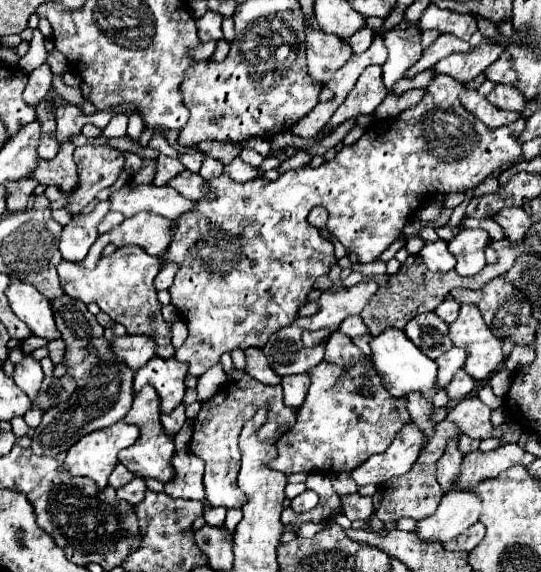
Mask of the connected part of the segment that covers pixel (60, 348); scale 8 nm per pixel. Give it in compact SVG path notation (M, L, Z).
M59 340L59 342L51 342L47 346L49 346L49 358L51 358L51 362L53 364L61 364L65 360L65 352L67 352L65 342Z

